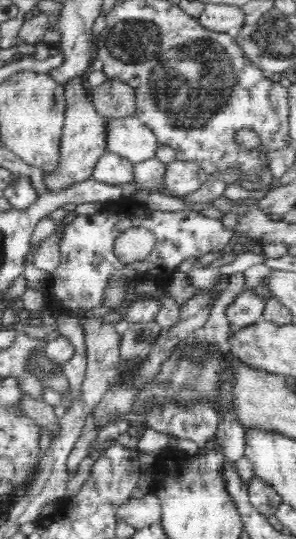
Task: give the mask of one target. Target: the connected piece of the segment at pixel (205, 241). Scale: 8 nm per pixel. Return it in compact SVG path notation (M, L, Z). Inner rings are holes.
M133 197L122 198L117 202L104 205L102 210L92 215L77 215L73 221L63 230L59 247L61 251L61 262L58 269L53 273L50 281L52 299L66 305L73 315L85 315L89 312L101 311L104 304L104 292L110 277L124 276L125 280L133 288L136 284L136 276L142 274L160 274L164 271L173 271L180 268L184 260L190 257L199 257L207 253L222 251L229 248L229 240L234 236L234 231L224 228L221 219L204 216L198 211L184 210L177 212L153 211L152 208L142 206ZM132 227L144 227L152 231L155 236L154 251L144 260L122 263L114 253L114 240Z

